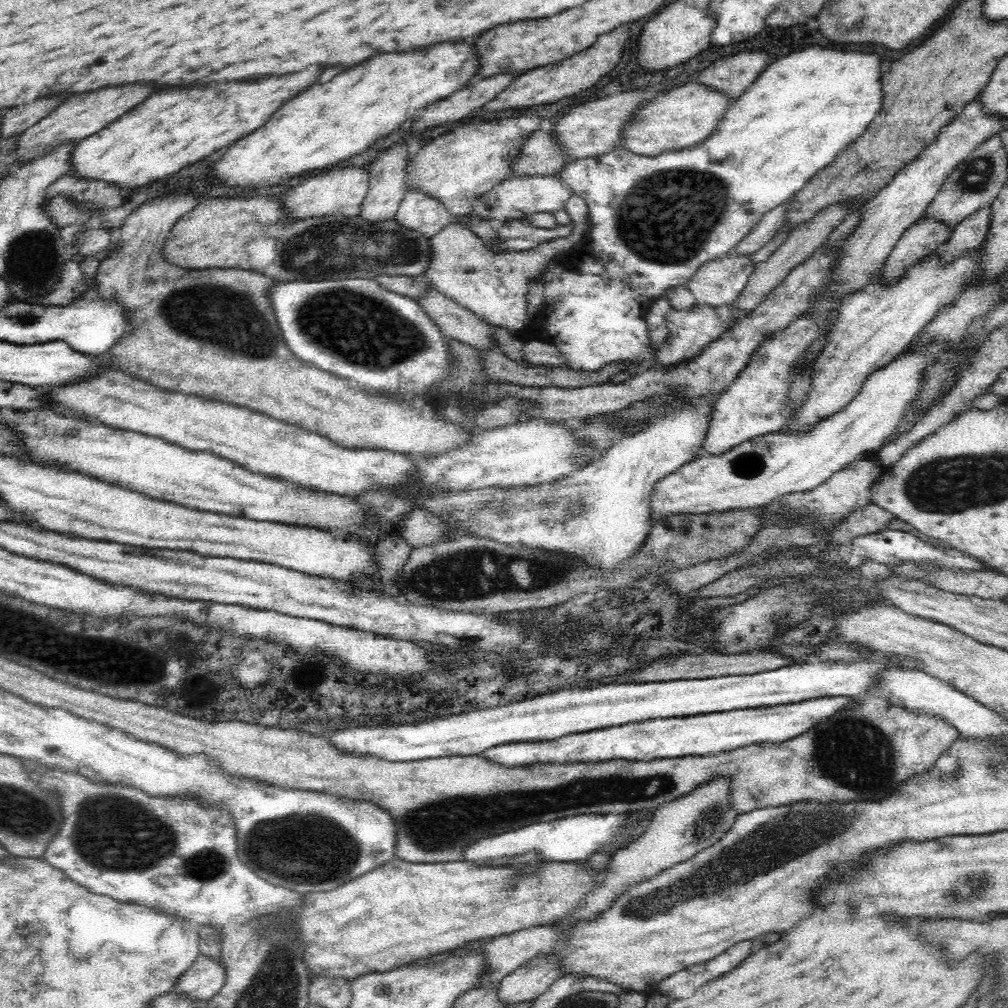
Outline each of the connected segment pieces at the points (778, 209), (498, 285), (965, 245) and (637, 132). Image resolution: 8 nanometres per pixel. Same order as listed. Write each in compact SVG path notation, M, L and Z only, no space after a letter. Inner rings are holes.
M790 199L765 212L754 225L754 228L735 246L732 252L738 253L738 255L751 256L760 248L764 248L782 228L782 222L786 220L788 204L790 204Z
M578 195L566 200L565 211L571 218L572 232L557 243L542 244L529 251L496 253L490 251L483 240L472 232L466 223L453 221L430 238L432 258L424 270L424 277L438 293L456 301L461 307L482 317L493 326L519 329L530 322L527 315L526 296L529 284L542 273L543 266L554 257L571 251L588 234L588 203Z
M985 204L953 227L950 238L936 250L940 261L945 265L965 255L969 250L979 248L986 240L988 228L990 228L990 204Z
M686 82L674 89L659 93L658 97L642 102L634 110L634 116L623 125L622 136L618 142L629 152L638 156L658 156L659 153L671 152L672 149L690 148L706 140L722 112L734 99L723 96L697 82Z

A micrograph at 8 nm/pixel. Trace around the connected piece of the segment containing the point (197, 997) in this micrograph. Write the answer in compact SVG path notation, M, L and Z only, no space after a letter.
M202 954L182 974L173 992L190 996L194 1001L210 1001L226 982L226 970L221 960Z

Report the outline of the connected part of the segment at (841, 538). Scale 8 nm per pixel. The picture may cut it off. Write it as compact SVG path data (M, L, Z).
M871 503L866 504L866 506L856 508L854 512L850 512L850 514L846 515L846 520L834 528L834 532L830 534L830 538L828 538L826 544L832 544L832 542L838 544L839 542L839 544L849 547L851 541L858 536L876 534L886 530L888 528L888 524L890 524L894 519L896 519L896 516L885 509Z

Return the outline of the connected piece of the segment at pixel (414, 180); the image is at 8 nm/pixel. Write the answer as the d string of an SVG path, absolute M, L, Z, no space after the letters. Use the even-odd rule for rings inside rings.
M530 113L518 117L492 120L491 122L462 123L453 131L428 141L428 144L412 148L406 163L406 184L403 186L406 187L406 192L422 191L422 194L436 199L448 209L452 218L471 214L470 208L482 192L488 192L496 184L508 179L507 173L510 172L511 162L515 160L526 136L530 136L530 132L536 132L546 125L544 119L540 119L537 114Z

